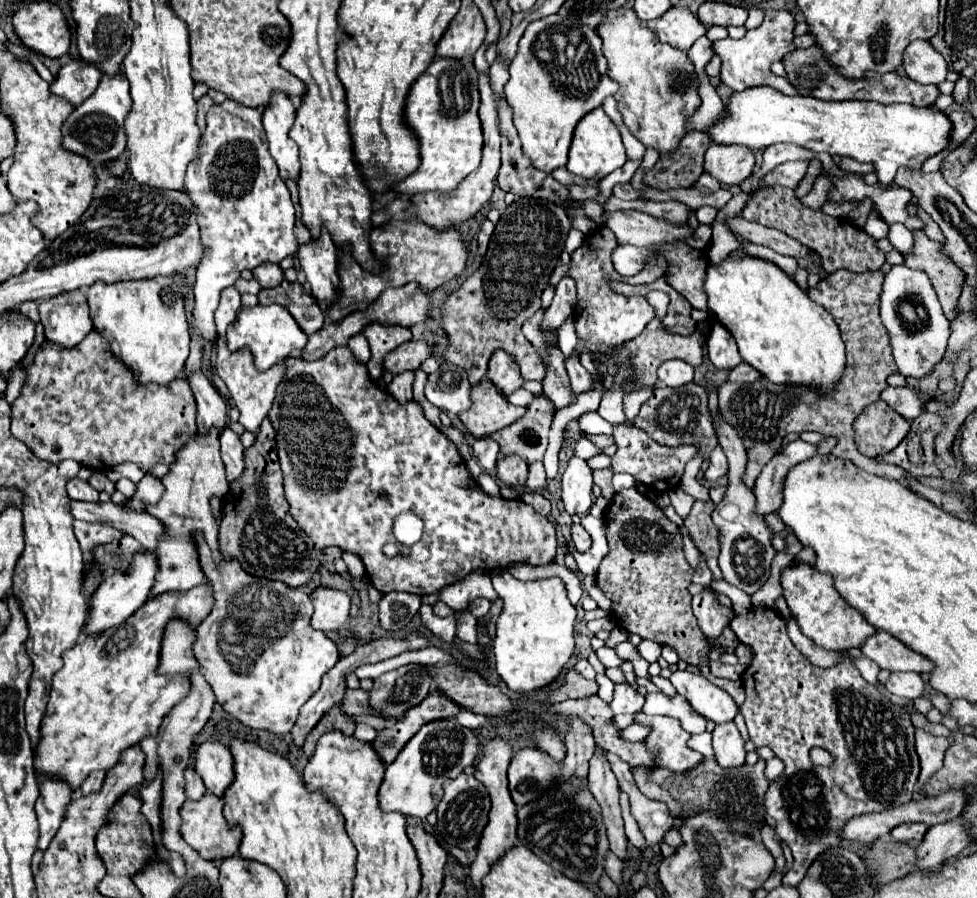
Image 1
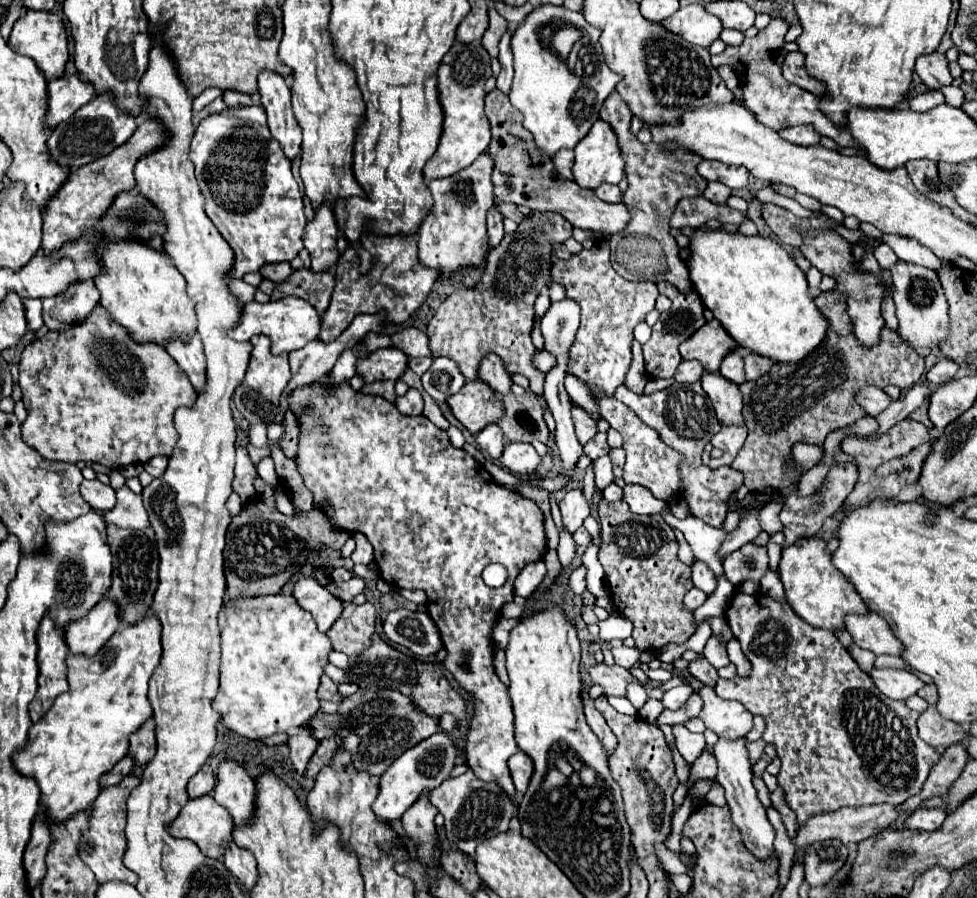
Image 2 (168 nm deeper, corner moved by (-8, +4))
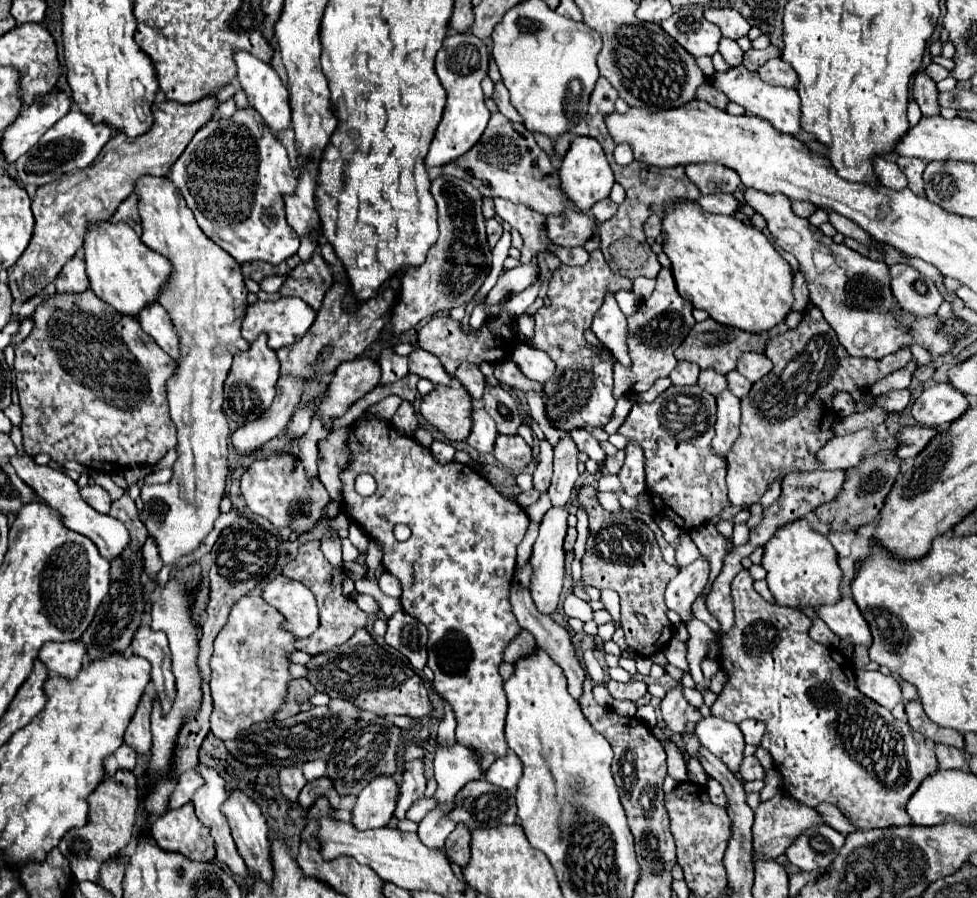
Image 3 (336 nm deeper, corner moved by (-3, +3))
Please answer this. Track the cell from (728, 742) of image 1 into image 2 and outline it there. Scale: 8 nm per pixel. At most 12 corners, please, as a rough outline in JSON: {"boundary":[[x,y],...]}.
{"boundary":[[746,738],[718,740],[716,782],[732,822],[758,858],[774,828],[752,786]]}

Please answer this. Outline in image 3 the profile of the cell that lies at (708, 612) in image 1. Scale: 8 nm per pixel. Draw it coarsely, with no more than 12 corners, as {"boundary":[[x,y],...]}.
{"boundary":[[689,533],[675,545],[679,567],[693,563],[701,553]]}

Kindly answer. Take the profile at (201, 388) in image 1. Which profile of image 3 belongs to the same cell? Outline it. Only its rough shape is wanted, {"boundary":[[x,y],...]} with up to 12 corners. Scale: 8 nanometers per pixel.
{"boundary":[[159,303],[137,315],[165,353],[179,357],[177,333]]}

